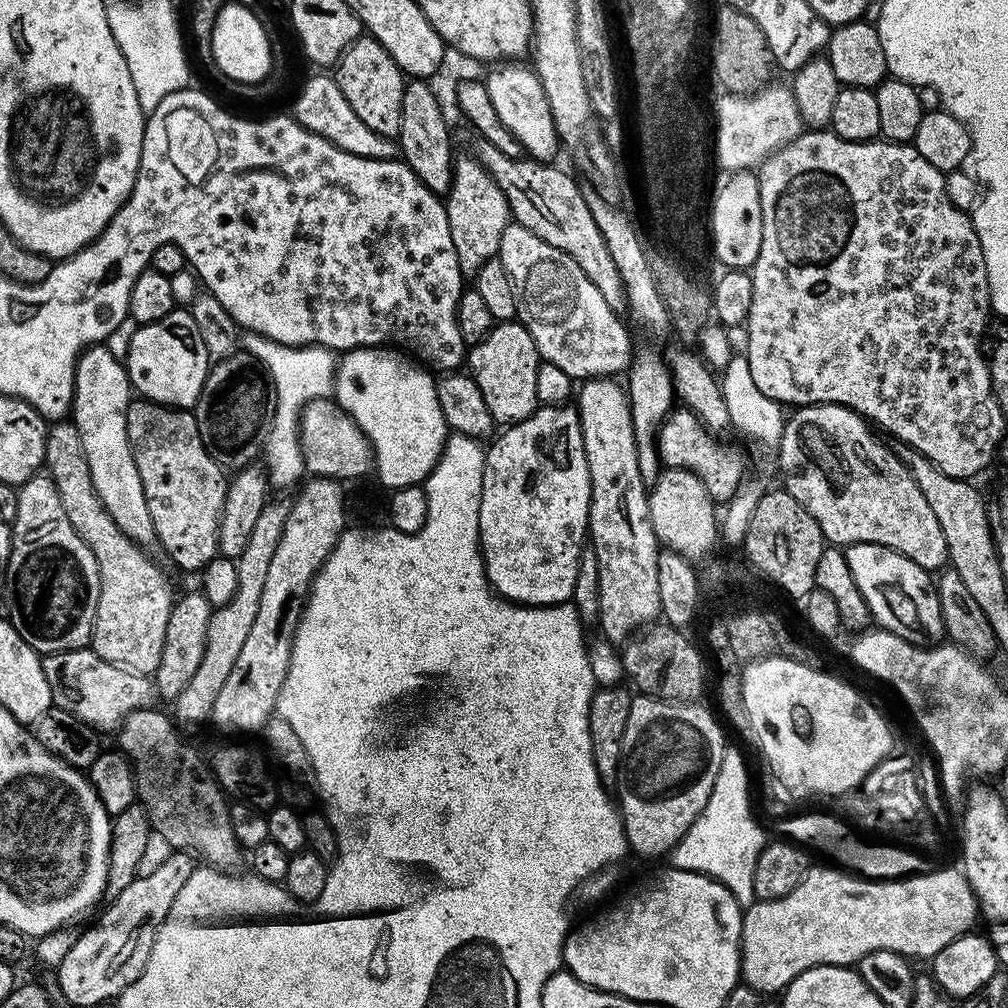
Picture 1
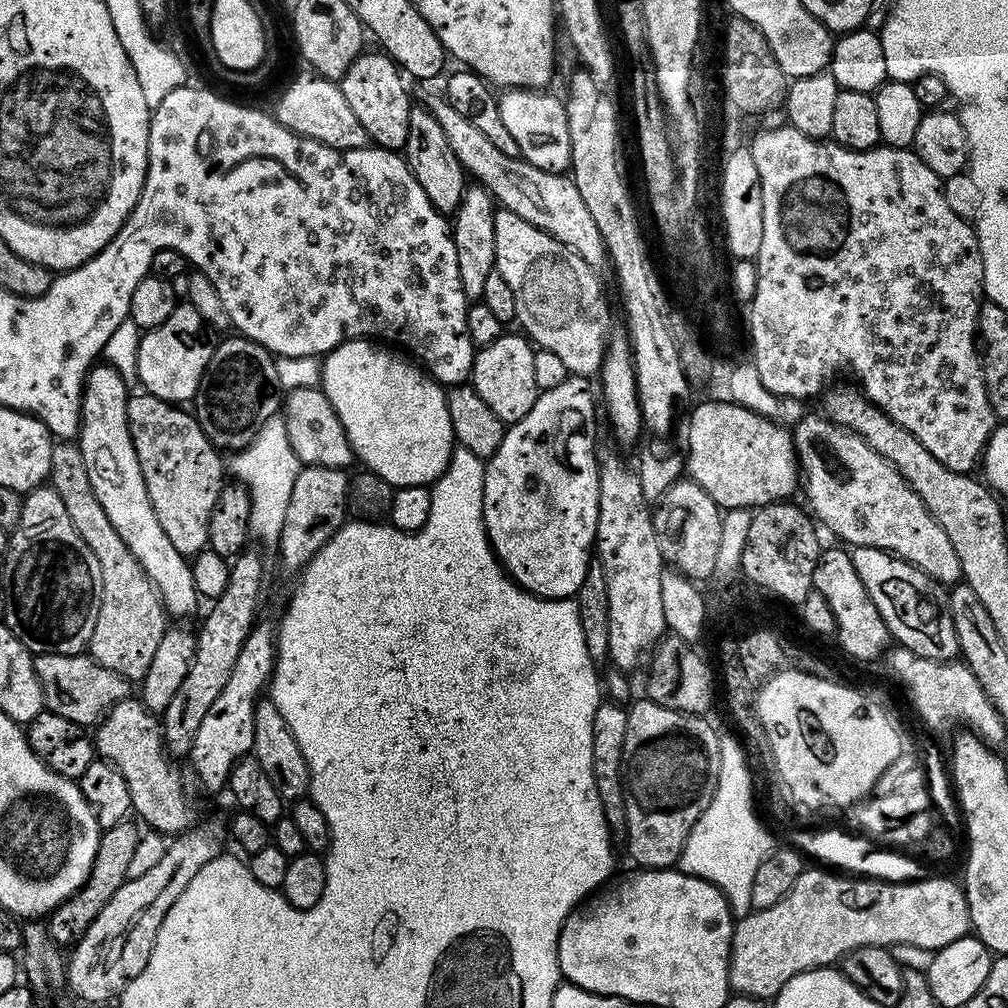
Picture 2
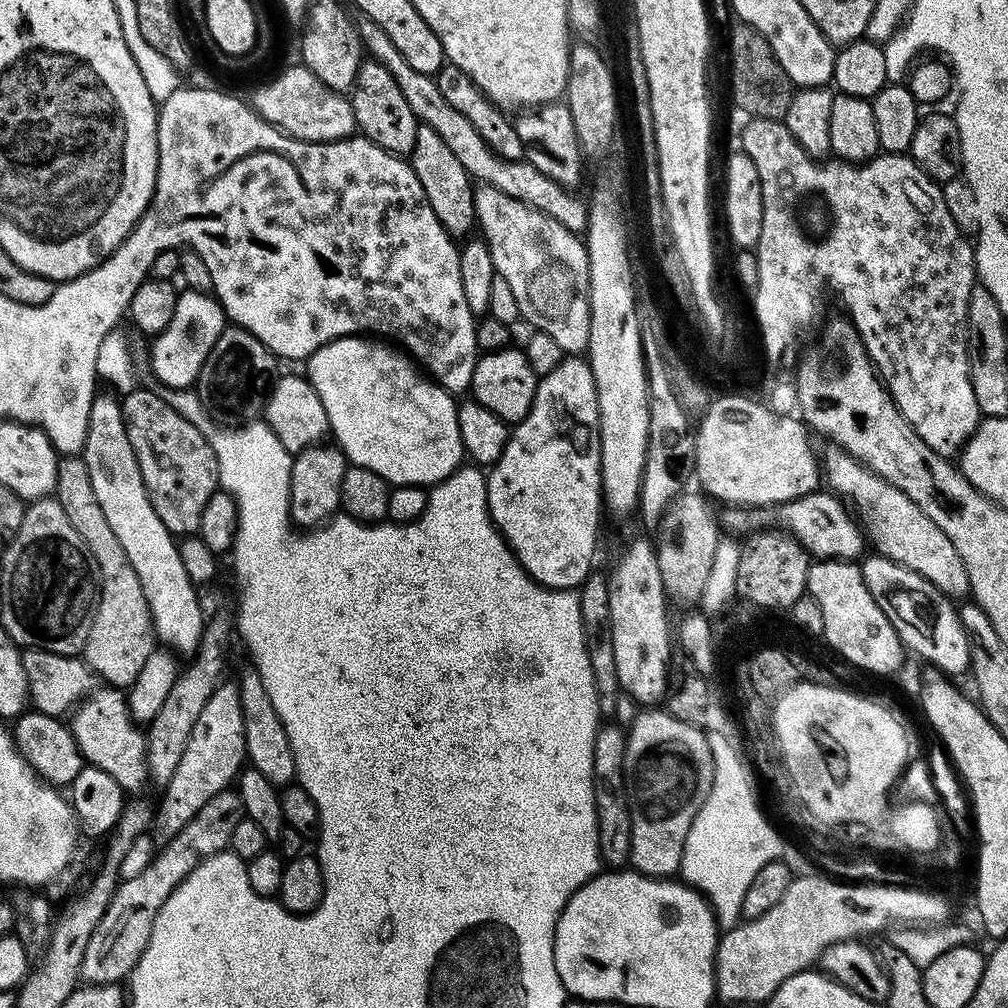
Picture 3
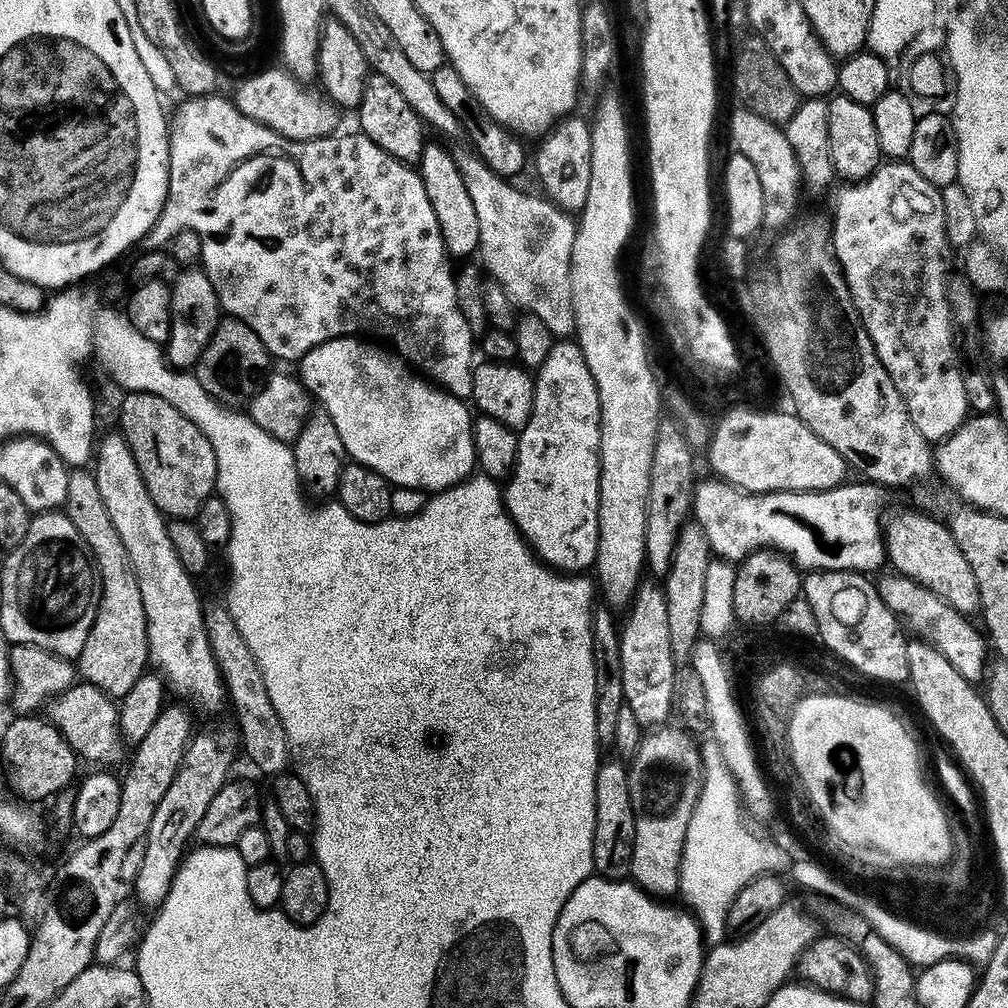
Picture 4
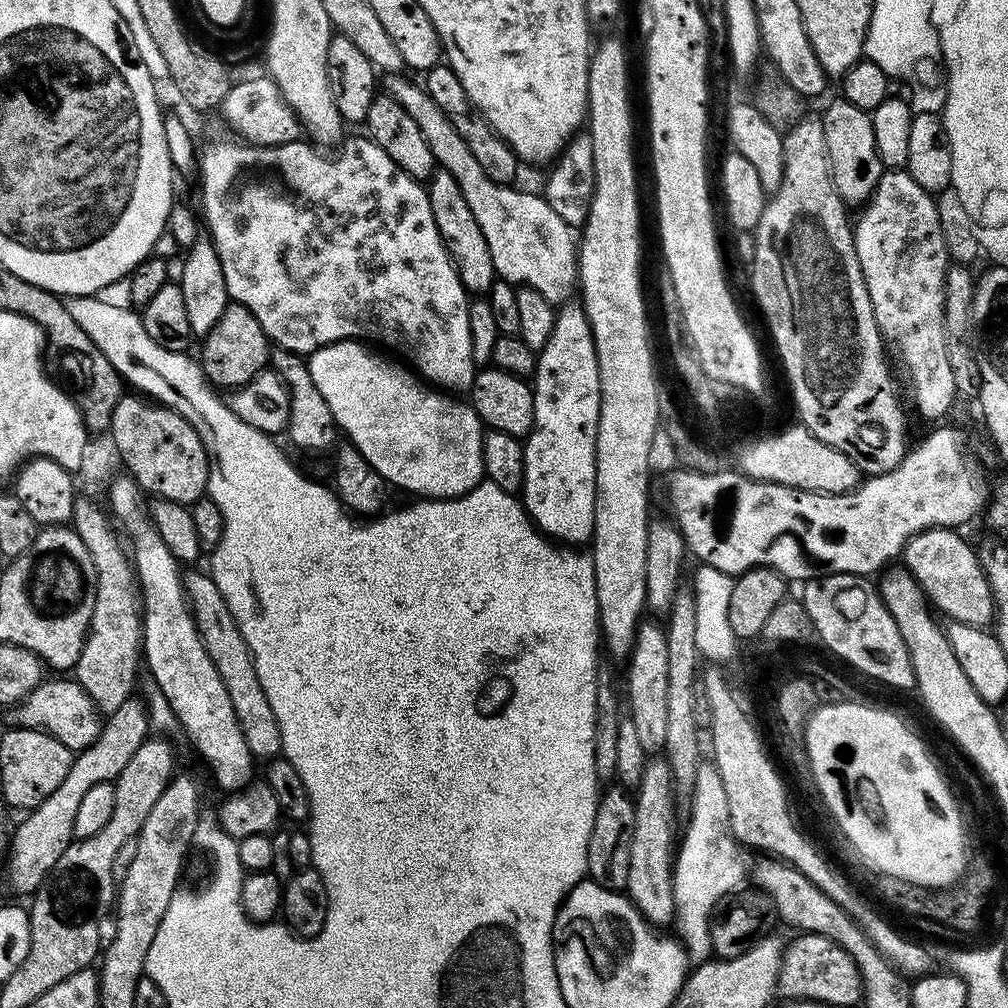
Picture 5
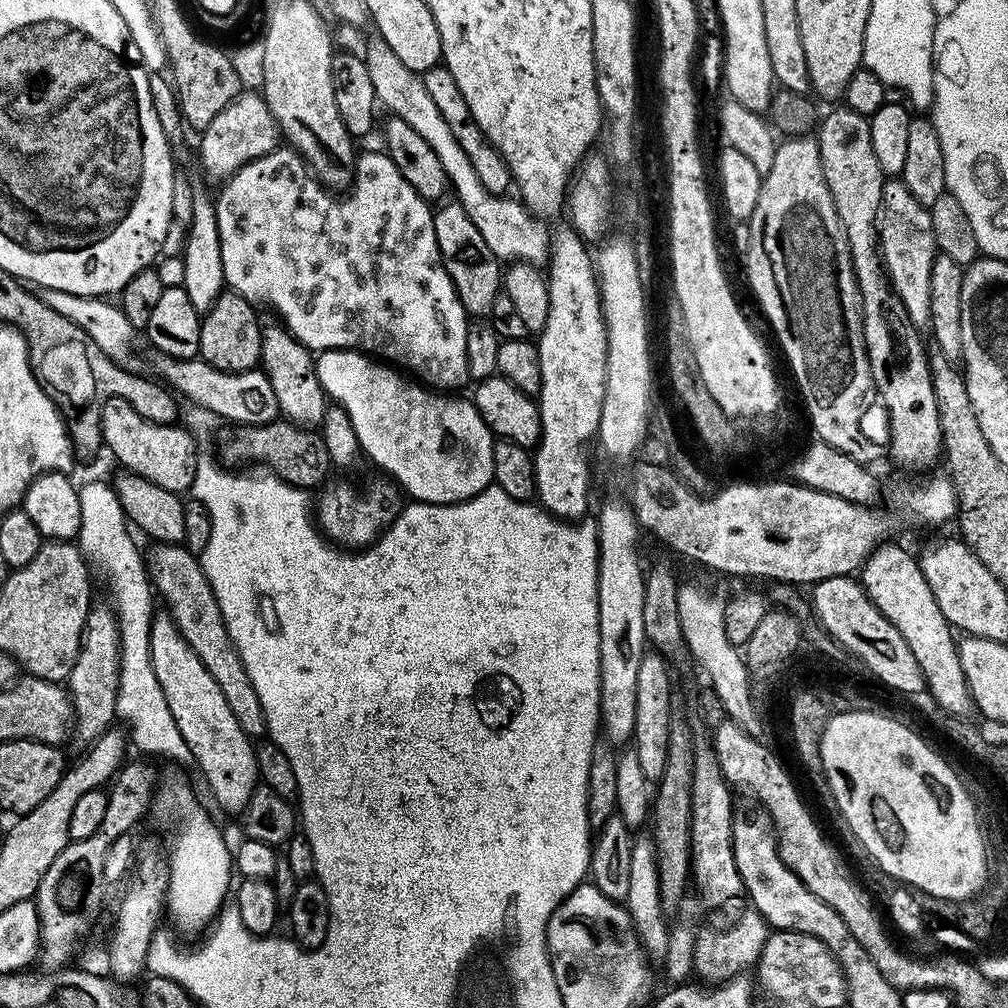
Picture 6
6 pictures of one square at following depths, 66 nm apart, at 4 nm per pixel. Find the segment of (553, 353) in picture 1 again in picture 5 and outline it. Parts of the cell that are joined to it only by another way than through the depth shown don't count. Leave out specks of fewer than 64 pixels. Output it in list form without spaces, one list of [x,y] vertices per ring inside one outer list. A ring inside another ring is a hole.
[[[385,75],[383,87],[385,84],[387,95],[393,96],[398,106],[418,122],[418,130],[422,130],[422,138],[426,138],[426,146],[430,146],[437,165],[454,174],[454,182],[458,182],[486,238],[486,246],[490,246],[497,275],[513,285],[532,288],[553,304],[565,303],[578,278],[578,240],[575,235],[572,237],[573,229],[554,214],[543,195],[536,193],[535,196],[532,192],[519,192],[516,186],[490,182],[486,170],[482,170],[458,130],[450,126],[446,114],[442,114],[419,83],[411,84],[406,77]]]

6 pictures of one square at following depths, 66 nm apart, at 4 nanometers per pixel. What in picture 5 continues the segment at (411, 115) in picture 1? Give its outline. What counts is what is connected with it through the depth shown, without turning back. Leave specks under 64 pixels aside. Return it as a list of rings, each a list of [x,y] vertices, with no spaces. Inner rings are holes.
[[[437,167],[436,171],[428,177],[426,181],[428,197],[430,198],[430,210],[434,213],[434,226],[438,226],[438,234],[442,238],[448,257],[456,268],[458,278],[462,282],[465,292],[469,294],[484,294],[492,287],[493,280],[497,279],[494,262],[490,258],[490,246],[486,246],[486,238],[482,235],[482,229],[478,227],[477,220],[470,210],[470,205],[466,203],[466,198],[462,195],[462,190],[458,187],[458,182],[454,182],[454,174],[450,174],[444,168]]]

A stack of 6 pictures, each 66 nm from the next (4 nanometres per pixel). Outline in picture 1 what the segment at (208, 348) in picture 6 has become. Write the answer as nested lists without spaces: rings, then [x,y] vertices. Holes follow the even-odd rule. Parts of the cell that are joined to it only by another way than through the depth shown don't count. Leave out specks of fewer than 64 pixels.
[[[237,350],[225,360],[215,361],[208,371],[204,389],[195,404],[194,415],[198,422],[198,434],[206,450],[221,468],[239,470],[249,467],[255,461],[252,459],[261,455],[262,445],[268,438],[268,429],[276,415],[276,387],[267,368],[258,357],[247,350]]]

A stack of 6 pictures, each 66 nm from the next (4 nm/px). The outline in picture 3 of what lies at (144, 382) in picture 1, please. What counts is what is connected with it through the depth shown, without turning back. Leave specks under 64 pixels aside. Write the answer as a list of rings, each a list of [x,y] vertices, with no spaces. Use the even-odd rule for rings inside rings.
[[[192,289],[181,291],[176,298],[170,324],[157,335],[151,344],[150,362],[155,376],[170,390],[189,389],[199,376],[214,343],[224,333],[228,319],[216,297]]]

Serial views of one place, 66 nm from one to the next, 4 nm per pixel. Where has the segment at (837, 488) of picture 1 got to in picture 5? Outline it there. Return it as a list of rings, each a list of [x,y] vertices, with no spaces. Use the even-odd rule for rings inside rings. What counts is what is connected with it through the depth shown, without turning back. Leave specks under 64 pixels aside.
[[[928,528],[919,532],[904,545],[902,564],[918,582],[937,613],[945,612],[949,621],[957,620],[975,628],[984,628],[994,620],[992,591],[980,565],[977,549],[971,548],[958,533],[951,528]]]

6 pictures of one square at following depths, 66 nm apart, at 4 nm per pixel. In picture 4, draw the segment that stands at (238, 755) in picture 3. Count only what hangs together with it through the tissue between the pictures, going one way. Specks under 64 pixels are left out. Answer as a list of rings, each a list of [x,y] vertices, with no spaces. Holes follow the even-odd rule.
[[[197,731],[189,740],[182,762],[174,774],[174,782],[170,782],[162,802],[158,802],[158,810],[154,810],[154,818],[150,818],[150,830],[146,837],[146,858],[142,858],[142,870],[138,870],[134,881],[137,905],[145,904],[149,910],[155,910],[168,897],[168,892],[172,889],[172,880],[176,876],[176,869],[180,867],[185,857],[184,847],[188,844],[188,838],[190,840],[195,835],[198,822],[202,822],[202,814],[206,814],[206,806],[210,806],[214,794],[218,794],[218,790],[222,790],[222,786],[230,779],[228,771],[232,768],[232,744],[234,748],[233,733],[231,736],[228,732]]]

